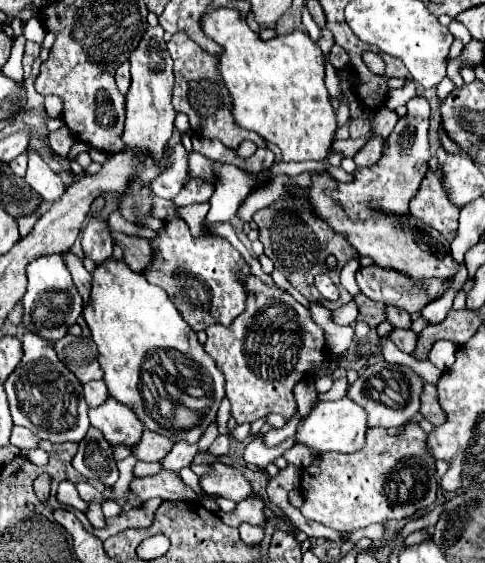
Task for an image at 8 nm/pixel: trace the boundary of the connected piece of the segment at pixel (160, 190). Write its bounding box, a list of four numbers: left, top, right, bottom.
[152,142,190,200]

